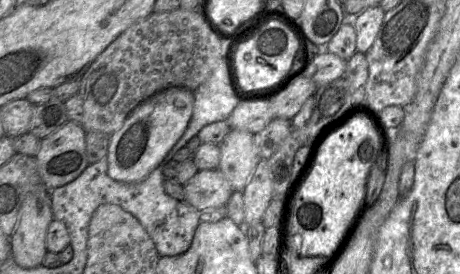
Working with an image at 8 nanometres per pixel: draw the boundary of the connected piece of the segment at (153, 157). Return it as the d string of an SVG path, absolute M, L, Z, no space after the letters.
M172 87L139 104L123 126L110 135L107 153L108 175L119 182L134 183L146 178L162 164L166 155L184 134L194 107L194 91Z

